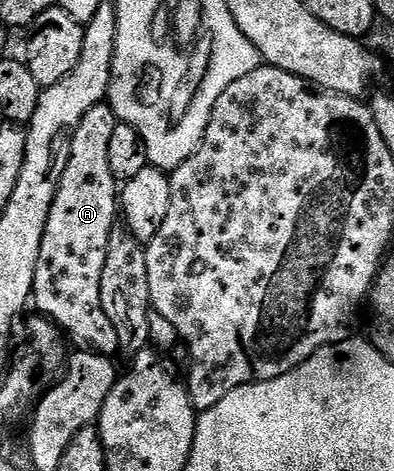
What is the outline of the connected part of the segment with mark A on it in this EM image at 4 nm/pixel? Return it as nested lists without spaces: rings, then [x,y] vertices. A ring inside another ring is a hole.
[[[102,103],[91,107],[91,111],[87,111],[87,115],[79,119],[79,127],[71,134],[67,171],[63,171],[63,179],[59,179],[55,203],[43,231],[43,243],[39,259],[35,263],[31,298],[32,304],[37,304],[37,311],[57,325],[72,344],[74,341],[82,350],[106,355],[116,354],[121,349],[116,328],[101,306],[100,299],[103,263],[107,263],[107,243],[111,239],[113,226],[119,221],[119,183],[111,175],[111,162],[107,160],[111,134],[115,132],[118,123],[113,109],[107,103]]]

